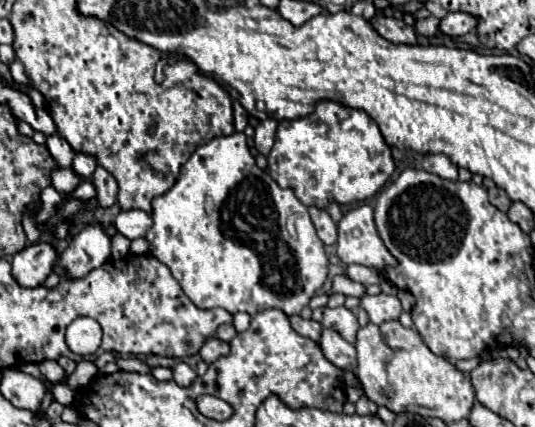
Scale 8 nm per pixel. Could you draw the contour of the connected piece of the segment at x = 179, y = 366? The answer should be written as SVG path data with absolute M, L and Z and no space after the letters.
M177 362L175 368L173 368L173 376L175 376L175 380L177 380L179 384L187 384L187 382L181 382L181 380L191 380L191 378L197 376L197 372L195 372L193 366L189 366L189 364L185 364L185 362Z

